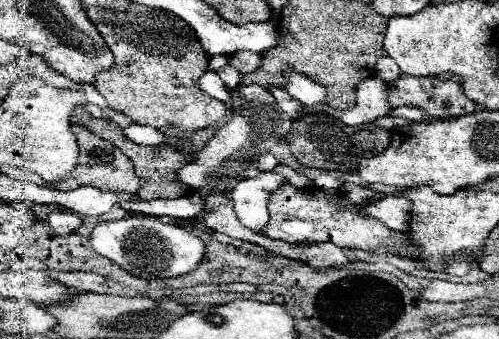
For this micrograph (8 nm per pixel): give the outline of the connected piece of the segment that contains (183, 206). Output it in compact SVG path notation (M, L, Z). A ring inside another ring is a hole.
M198 194L180 196L174 200L128 200L120 202L120 208L124 208L130 214L148 214L148 216L170 216L176 220L188 220L202 214L202 198Z

